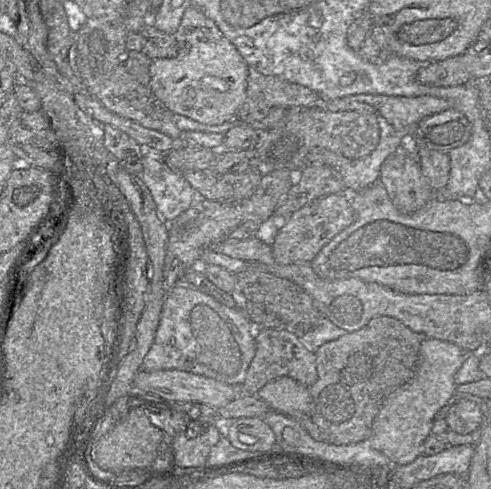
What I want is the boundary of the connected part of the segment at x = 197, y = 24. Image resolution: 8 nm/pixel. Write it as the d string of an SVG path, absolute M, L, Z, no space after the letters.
M190 6L176 33L179 45L174 58L152 59L148 84L152 93L174 114L217 125L236 117L246 99L249 65L213 20Z

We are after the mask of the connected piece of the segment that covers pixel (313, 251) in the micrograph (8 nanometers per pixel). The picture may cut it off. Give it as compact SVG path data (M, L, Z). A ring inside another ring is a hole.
M344 193L317 198L295 211L278 231L272 245L274 259L281 265L310 263L318 252L354 221L351 202Z

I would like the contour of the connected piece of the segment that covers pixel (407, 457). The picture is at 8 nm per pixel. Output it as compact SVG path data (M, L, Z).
M422 339L415 375L386 397L372 425L372 447L388 457L393 465L407 465L422 454L435 414L456 393L454 376L466 357L467 354L451 342Z

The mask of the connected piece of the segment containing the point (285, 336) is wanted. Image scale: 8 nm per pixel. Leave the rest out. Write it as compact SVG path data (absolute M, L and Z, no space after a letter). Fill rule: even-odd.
M259 328L255 334L255 342L256 353L246 373L244 394L255 395L268 382L284 376L306 387L311 387L317 381L315 353L310 352L292 331Z

